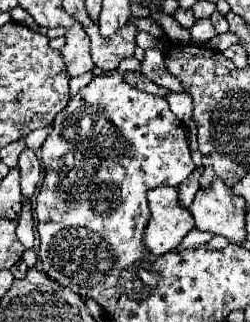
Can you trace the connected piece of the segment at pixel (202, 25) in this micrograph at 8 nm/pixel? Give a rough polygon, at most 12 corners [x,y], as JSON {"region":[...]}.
{"region":[[197,19],[191,27],[195,43],[213,39],[215,27],[211,19]]}

